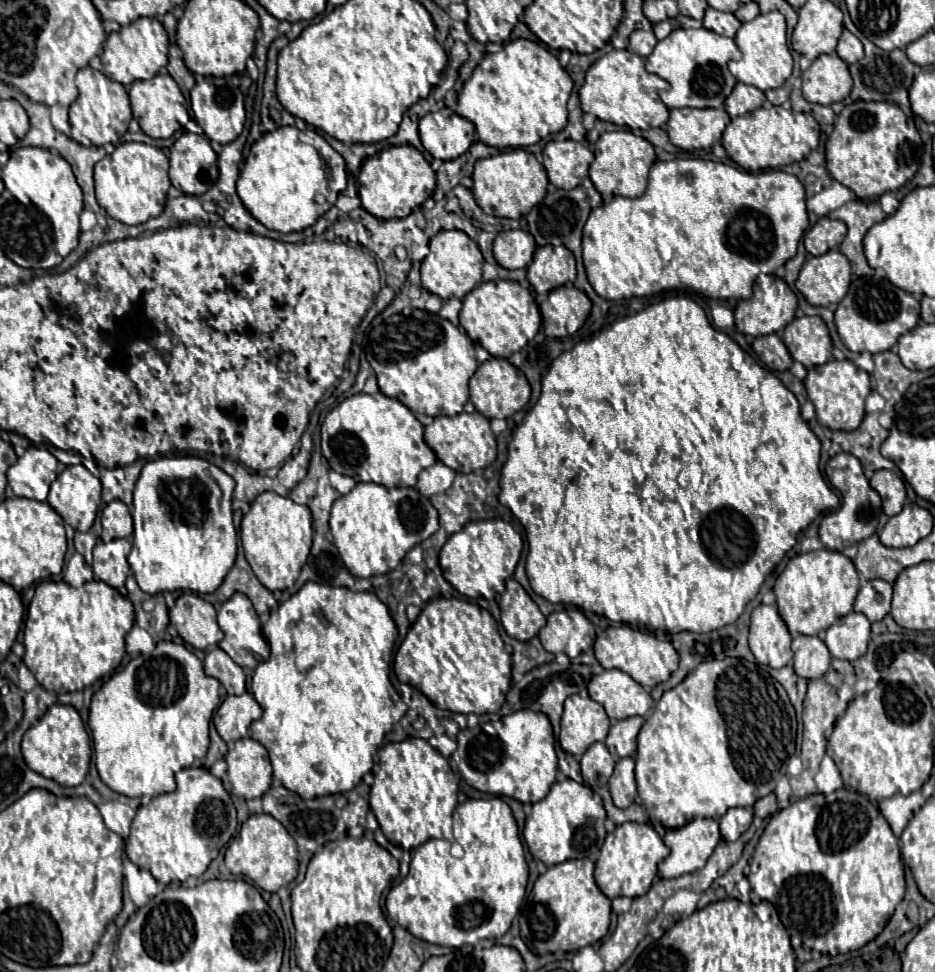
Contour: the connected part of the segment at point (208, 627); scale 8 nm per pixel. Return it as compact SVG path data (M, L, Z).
M184 592L170 609L170 625L196 649L206 651L222 641L224 633L216 623L216 609L193 592Z

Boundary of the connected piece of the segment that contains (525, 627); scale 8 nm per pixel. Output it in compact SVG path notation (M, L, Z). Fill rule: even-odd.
M514 579L506 581L506 591L500 599L500 611L502 627L518 641L530 641L546 625L546 617L540 613L538 605Z

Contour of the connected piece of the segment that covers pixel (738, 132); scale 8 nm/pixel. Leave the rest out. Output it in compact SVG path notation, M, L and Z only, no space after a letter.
M766 100L764 105L748 115L736 117L722 133L722 145L728 157L746 171L778 169L794 161L802 161L818 147L820 127L816 119L807 113L797 113Z

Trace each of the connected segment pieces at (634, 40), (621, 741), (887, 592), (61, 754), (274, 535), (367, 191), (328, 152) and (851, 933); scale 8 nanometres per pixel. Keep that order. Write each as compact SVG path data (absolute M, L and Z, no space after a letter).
M634 31L630 35L630 51L634 51L636 55L642 55L642 57L648 57L656 43L658 43L658 39L648 31Z
M628 717L610 727L608 737L606 737L606 747L616 759L634 757L636 737L638 737L642 723L644 723L642 717Z
M874 579L868 585L860 587L858 597L854 601L854 611L864 613L868 621L880 621L890 613L890 599L892 599L892 585Z
M62 703L50 705L48 711L24 733L22 755L32 771L48 779L54 779L64 787L80 785L90 767L92 745L90 745L90 735L86 733L78 711L72 705L62 705Z
M260 493L240 523L240 539L246 561L250 563L258 581L270 591L282 591L294 585L302 565L310 555L312 538L310 509L278 493Z
M412 145L388 147L374 157L368 157L360 169L356 179L358 197L362 201L362 209L380 219L392 217L408 217L416 207L420 207L436 187L436 175L424 155Z
M278 127L270 133L264 133L250 149L250 155L246 157L244 169L238 177L238 197L248 209L248 213L258 219L264 227L280 231L280 233L292 233L302 231L306 227L312 227L334 203L338 193L346 189L346 165L338 151L334 151L324 137L320 137L312 129L300 131L298 127Z
M838 789L832 795L810 795L778 811L752 853L750 869L752 891L776 907L784 927L798 933L806 947L826 955L860 949L880 935L906 889L900 847L890 825L878 811L876 801L848 789Z

